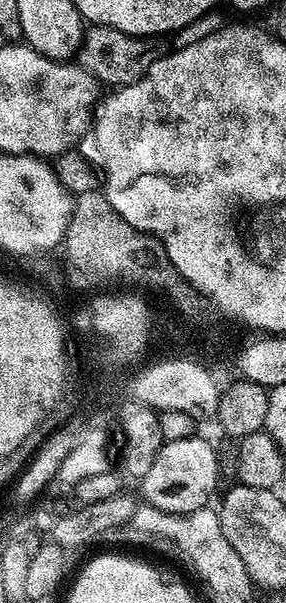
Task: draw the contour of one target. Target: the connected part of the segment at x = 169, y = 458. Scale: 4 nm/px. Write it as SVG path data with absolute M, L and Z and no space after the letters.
M192 437L171 440L159 449L159 457L151 469L139 480L141 499L155 509L163 509L169 515L186 515L200 507L210 506L209 498L217 487L217 455L205 439Z

